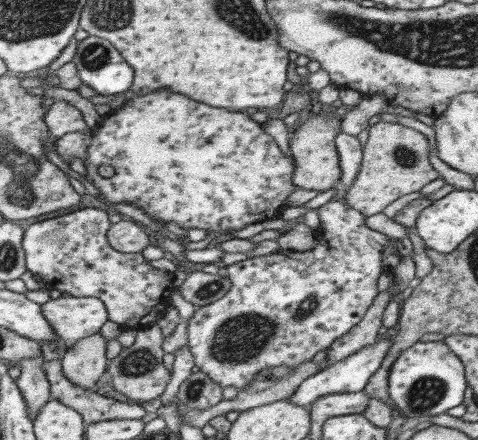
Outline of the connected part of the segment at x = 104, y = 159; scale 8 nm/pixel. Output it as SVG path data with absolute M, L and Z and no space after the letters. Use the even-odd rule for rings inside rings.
M153 91L147 95L135 95L125 99L119 107L112 109L106 116L102 117L101 125L94 131L90 139L85 159L82 161L85 167L84 178L91 183L99 192L102 202L109 203L125 203L137 209L140 209L149 218L157 218L163 224L169 222L175 223L179 228L183 229L205 229L206 231L227 231L229 229L243 229L248 225L260 221L273 220L278 218L284 209L284 202L295 191L291 177L294 172L294 159L291 156L285 156L277 148L277 144L271 136L263 132L261 124L257 123L247 114L242 112L230 112L221 108L211 107L204 103L191 101L185 95L179 93L171 93L171 91ZM98 165L110 165L114 169L114 174L109 179L102 179L97 174Z

